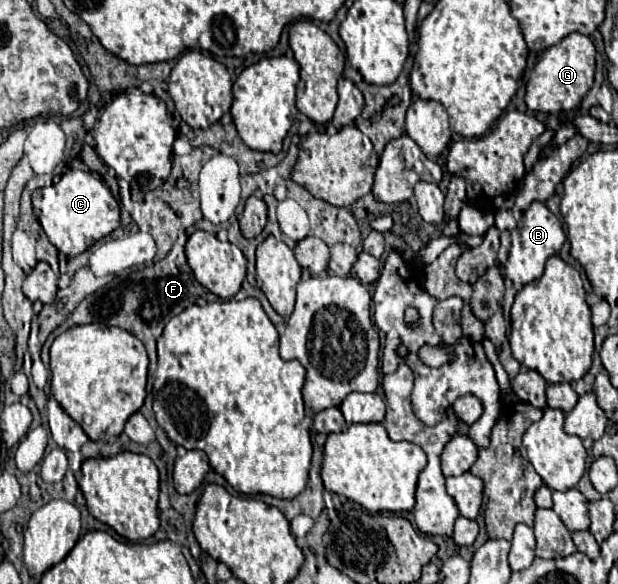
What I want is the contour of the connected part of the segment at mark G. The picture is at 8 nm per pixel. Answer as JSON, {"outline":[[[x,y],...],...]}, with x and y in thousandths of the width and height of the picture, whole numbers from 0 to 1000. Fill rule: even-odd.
{"outline":[[[922,57],[903,77],[893,77],[877,91],[867,115],[858,125],[851,146],[851,180],[867,193],[919,193],[929,190],[942,166],[955,156],[961,142],[964,82],[955,63],[942,57]]]}

